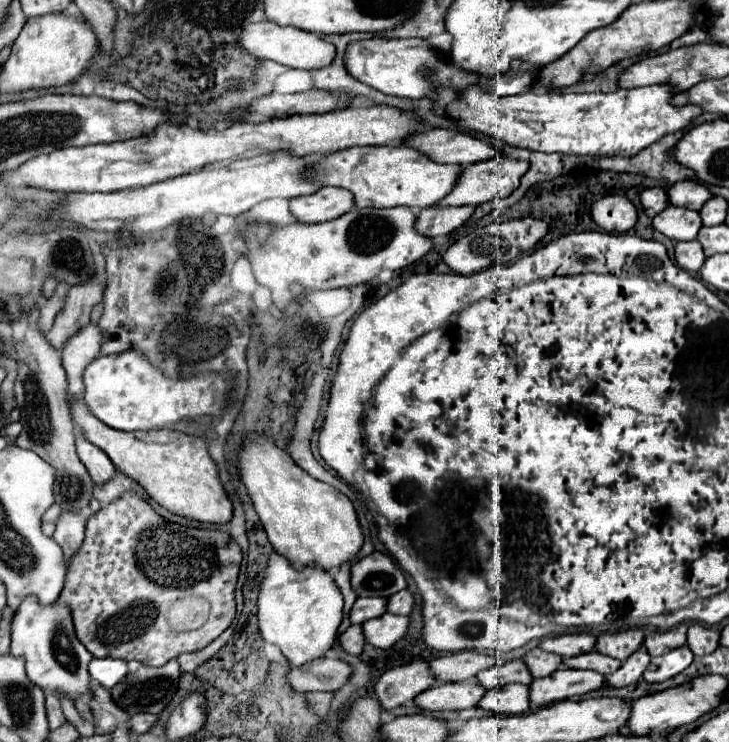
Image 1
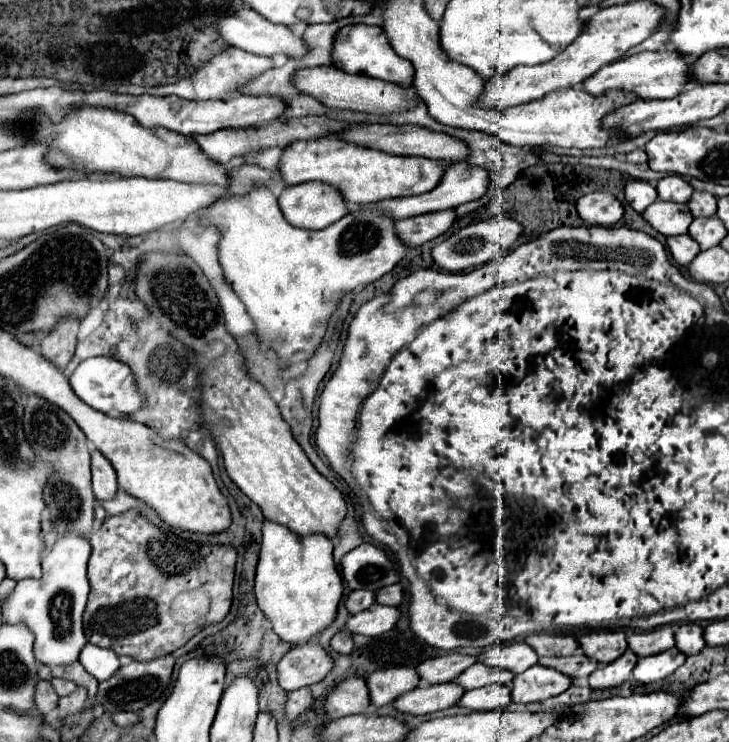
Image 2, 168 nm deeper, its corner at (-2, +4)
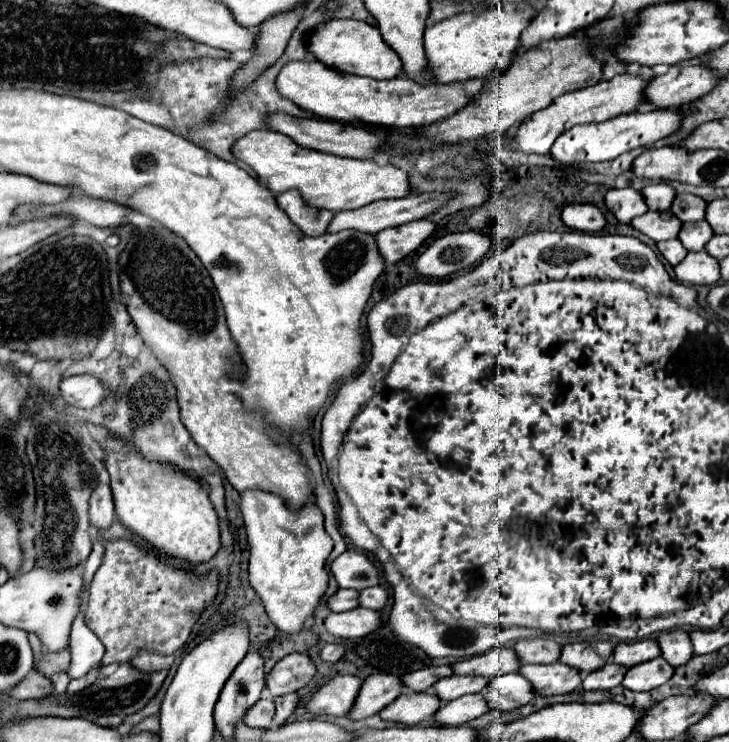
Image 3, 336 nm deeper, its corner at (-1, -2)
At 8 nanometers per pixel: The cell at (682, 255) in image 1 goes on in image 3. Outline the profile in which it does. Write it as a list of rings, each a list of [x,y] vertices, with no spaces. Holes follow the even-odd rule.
[[[680,239],[660,241],[660,243],[658,243],[658,249],[660,249],[662,257],[664,257],[672,267],[678,265],[678,263],[688,255],[688,249],[684,249],[684,245],[680,243]]]

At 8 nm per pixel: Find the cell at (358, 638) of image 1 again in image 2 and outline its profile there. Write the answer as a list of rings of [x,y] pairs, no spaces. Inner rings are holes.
[[[339,631],[337,635],[333,635],[333,639],[331,639],[331,649],[335,651],[335,653],[343,653],[343,655],[349,655],[351,651],[353,651],[353,639],[345,633],[345,631]]]

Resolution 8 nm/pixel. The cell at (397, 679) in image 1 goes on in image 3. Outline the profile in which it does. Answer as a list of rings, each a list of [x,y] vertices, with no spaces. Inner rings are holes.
[[[378,673],[364,679],[360,695],[356,697],[356,705],[352,707],[352,713],[348,713],[350,719],[366,719],[370,715],[376,715],[380,709],[390,705],[400,693],[404,691],[404,683],[400,677],[390,673]]]

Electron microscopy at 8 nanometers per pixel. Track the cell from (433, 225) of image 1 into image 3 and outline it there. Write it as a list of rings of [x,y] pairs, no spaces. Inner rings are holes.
[[[420,219],[400,227],[384,229],[376,235],[378,249],[388,263],[396,263],[410,255],[412,251],[416,251],[434,233],[434,229],[436,223],[430,219]]]

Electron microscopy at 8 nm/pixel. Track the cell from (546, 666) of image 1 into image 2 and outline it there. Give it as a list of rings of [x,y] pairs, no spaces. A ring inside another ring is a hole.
[[[523,641],[499,643],[483,651],[481,655],[477,655],[477,661],[489,667],[499,667],[511,673],[521,673],[537,663],[537,653]]]

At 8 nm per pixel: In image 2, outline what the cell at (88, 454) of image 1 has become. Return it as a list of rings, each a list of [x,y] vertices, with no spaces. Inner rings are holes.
[[[91,451],[91,471],[93,471],[93,493],[97,501],[109,501],[117,493],[117,475],[111,463],[99,451]]]

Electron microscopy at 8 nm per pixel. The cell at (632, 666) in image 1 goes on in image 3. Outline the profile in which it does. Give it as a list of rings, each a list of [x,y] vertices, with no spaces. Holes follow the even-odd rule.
[[[608,663],[604,665],[600,671],[592,671],[584,677],[584,683],[582,687],[586,691],[598,691],[598,689],[612,689],[612,687],[618,687],[622,681],[624,681],[624,675],[626,675],[628,667],[620,667],[618,663]]]

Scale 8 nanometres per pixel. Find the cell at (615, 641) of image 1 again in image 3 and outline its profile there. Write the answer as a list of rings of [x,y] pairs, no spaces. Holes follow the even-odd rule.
[[[608,639],[578,641],[562,647],[560,661],[584,673],[590,673],[604,667],[612,659],[612,651],[614,651],[614,643]]]

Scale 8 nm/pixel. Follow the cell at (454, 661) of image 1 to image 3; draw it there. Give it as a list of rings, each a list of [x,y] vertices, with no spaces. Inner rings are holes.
[[[440,665],[440,667],[424,667],[412,673],[406,673],[402,677],[402,683],[410,689],[410,691],[428,691],[438,679],[450,677],[454,671],[450,665]]]

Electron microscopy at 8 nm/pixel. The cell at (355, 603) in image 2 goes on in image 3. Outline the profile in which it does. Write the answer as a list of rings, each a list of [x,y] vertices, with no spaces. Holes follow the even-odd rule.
[[[340,589],[338,593],[334,593],[330,599],[328,599],[328,607],[336,613],[342,613],[342,611],[352,611],[356,609],[360,603],[358,603],[358,591],[354,589]]]

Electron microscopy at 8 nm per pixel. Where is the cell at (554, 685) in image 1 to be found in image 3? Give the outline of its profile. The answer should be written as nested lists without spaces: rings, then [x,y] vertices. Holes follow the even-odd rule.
[[[508,673],[488,683],[486,697],[490,707],[496,707],[500,711],[514,711],[530,703],[536,697],[536,691],[532,689],[532,685],[528,685],[528,679],[524,679],[524,675]]]

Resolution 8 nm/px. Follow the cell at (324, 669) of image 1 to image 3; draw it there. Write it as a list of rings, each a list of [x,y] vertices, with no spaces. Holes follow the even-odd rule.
[[[290,653],[280,663],[274,665],[270,675],[266,677],[262,698],[274,700],[280,695],[294,693],[308,685],[316,675],[316,667],[306,653]]]

